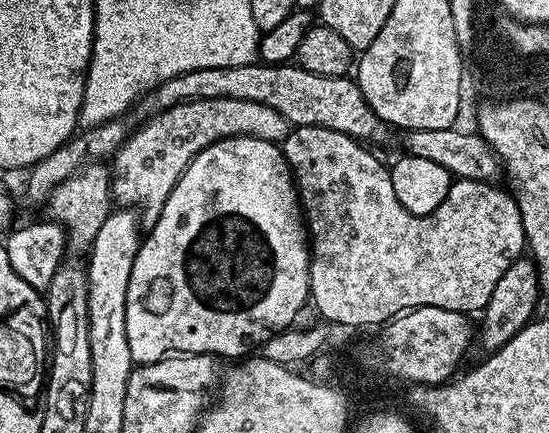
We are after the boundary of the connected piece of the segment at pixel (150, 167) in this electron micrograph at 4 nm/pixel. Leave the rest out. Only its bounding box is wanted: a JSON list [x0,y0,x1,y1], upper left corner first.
[111,97,291,229]

